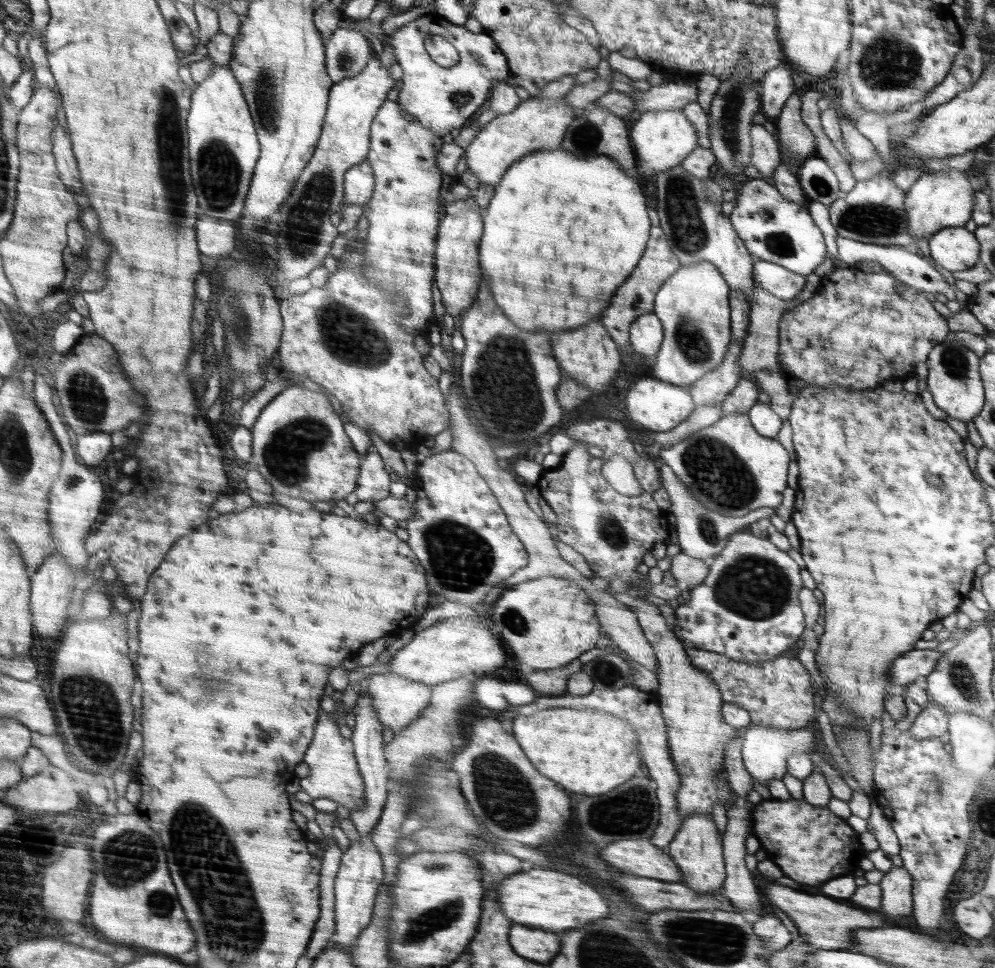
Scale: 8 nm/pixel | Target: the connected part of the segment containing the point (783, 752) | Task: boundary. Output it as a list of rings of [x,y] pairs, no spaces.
[[[751,725],[742,736],[742,760],[746,770],[753,780],[763,786],[767,786],[772,778],[781,779],[787,774],[787,760],[792,754],[808,754],[814,746],[814,732],[804,728],[764,728],[763,726]]]

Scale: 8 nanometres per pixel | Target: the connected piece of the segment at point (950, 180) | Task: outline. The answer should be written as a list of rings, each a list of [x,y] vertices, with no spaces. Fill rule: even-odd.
[[[927,171],[910,187],[906,193],[908,225],[911,236],[914,236],[914,244],[921,238],[929,240],[944,227],[962,227],[974,213],[977,203],[976,192],[970,186],[970,174],[968,172],[933,172]]]

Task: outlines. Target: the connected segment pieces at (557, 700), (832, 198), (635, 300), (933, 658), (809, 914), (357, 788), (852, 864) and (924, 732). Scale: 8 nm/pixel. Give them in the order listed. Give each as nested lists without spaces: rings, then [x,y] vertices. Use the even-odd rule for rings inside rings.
[[[633,685],[624,686],[620,689],[602,691],[590,691],[580,697],[574,696],[546,696],[546,708],[594,708],[594,710],[606,710],[614,716],[620,716],[622,720],[629,722],[635,732],[638,732],[638,739],[640,740],[640,750],[642,750],[644,764],[648,768],[650,778],[659,784],[659,799],[660,799],[660,812],[663,813],[660,819],[660,826],[656,828],[656,836],[652,836],[650,841],[654,845],[668,852],[668,845],[672,842],[674,835],[681,829],[679,816],[679,803],[677,794],[679,788],[682,786],[682,777],[673,760],[673,754],[670,749],[669,737],[667,736],[667,725],[663,720],[661,708],[658,704],[650,702],[649,692],[646,694],[644,691],[638,690]]]
[[[815,155],[806,159],[799,169],[799,185],[808,201],[818,201],[826,207],[846,196],[839,189],[839,181],[824,159]]]
[[[660,226],[652,228],[652,240],[648,240],[646,250],[648,252],[644,252],[644,260],[640,260],[640,268],[636,268],[636,272],[632,272],[632,276],[628,276],[628,280],[624,282],[624,288],[620,288],[620,292],[616,292],[616,300],[612,300],[608,312],[604,312],[604,316],[602,316],[604,324],[608,324],[606,326],[607,331],[613,337],[615,343],[619,345],[620,352],[630,356],[638,355],[631,347],[631,324],[639,316],[654,312],[655,296],[660,288],[679,271],[681,266],[678,258],[674,256],[676,252],[670,252],[670,250],[676,250],[676,248],[672,248],[672,236],[668,236],[668,232],[662,232]],[[664,234],[666,234],[666,238],[664,238]]]
[[[914,649],[891,664],[891,683],[908,686],[918,676],[928,676],[936,666],[943,652],[938,649]]]
[[[768,884],[766,886],[766,896],[772,902],[772,906],[776,906],[778,910],[782,910],[784,914],[788,914],[788,918],[796,924],[799,936],[802,936],[808,944],[816,946],[818,950],[838,950],[838,948],[850,948],[854,941],[854,932],[858,932],[860,928],[884,928],[890,926],[888,922],[884,922],[878,914],[866,914],[862,910],[854,910],[848,908],[844,904],[838,904],[822,894],[804,894],[804,892],[796,892],[788,886],[780,886],[780,884]]]
[[[320,711],[319,722],[315,724],[315,739],[307,748],[303,762],[309,766],[310,774],[296,782],[312,799],[330,798],[350,811],[361,809],[365,805],[364,783],[354,757],[352,741],[340,735],[331,713]]]
[[[762,800],[752,810],[752,832],[768,854],[768,860],[780,864],[782,872],[800,880],[802,884],[820,884],[838,876],[848,876],[858,870],[864,858],[858,832],[854,832],[842,818],[834,816],[828,807],[812,806],[800,800]]]
[[[929,699],[926,708],[918,714],[909,731],[914,737],[926,740],[927,738],[941,737],[947,732],[949,715],[941,706]]]

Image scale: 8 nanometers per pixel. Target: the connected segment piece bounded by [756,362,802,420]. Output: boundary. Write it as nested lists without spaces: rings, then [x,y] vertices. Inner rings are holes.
[[[780,363],[774,369],[764,369],[756,372],[756,385],[760,391],[770,396],[771,408],[783,420],[789,419],[791,408],[802,389],[798,378],[784,364]]]

